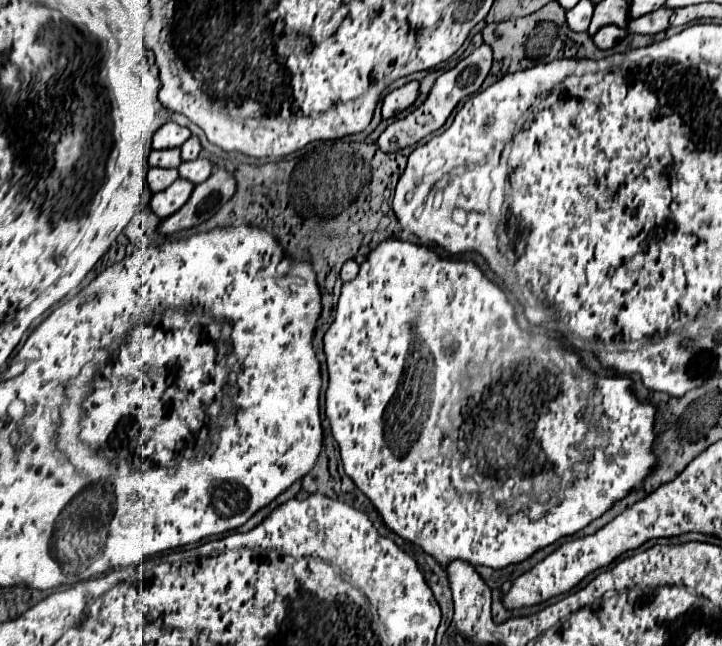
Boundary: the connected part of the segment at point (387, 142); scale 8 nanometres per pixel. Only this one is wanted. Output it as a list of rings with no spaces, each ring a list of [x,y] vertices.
[[[480,45],[480,47],[474,49],[466,59],[462,59],[456,67],[448,69],[446,73],[442,73],[442,75],[436,79],[436,83],[432,85],[432,89],[430,89],[426,101],[424,101],[420,107],[416,107],[416,109],[414,109],[410,115],[406,115],[404,119],[398,119],[398,121],[394,121],[392,125],[386,127],[386,131],[378,137],[380,149],[386,151],[386,153],[398,151],[398,149],[404,149],[404,147],[408,147],[408,145],[418,143],[418,141],[420,141],[422,137],[426,137],[428,133],[438,131],[438,129],[444,125],[444,121],[450,117],[452,109],[460,103],[460,99],[470,97],[470,95],[474,95],[474,93],[480,89],[480,85],[482,85],[482,81],[486,79],[490,67],[492,67],[492,49],[490,49],[488,45]]]

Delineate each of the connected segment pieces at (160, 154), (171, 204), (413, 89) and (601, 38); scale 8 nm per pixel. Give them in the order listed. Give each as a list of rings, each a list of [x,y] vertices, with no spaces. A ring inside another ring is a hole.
[[[162,149],[162,151],[152,151],[148,157],[148,165],[150,167],[162,167],[162,169],[170,169],[170,167],[178,167],[182,163],[180,159],[180,149]]]
[[[176,179],[168,189],[152,195],[152,201],[150,201],[150,207],[152,211],[160,217],[160,219],[166,219],[170,217],[172,213],[176,213],[190,197],[194,189],[194,183],[188,183],[186,179]]]
[[[412,81],[400,89],[390,91],[382,101],[382,119],[388,119],[388,117],[408,109],[416,97],[418,97],[418,81]]]
[[[608,25],[608,27],[602,27],[596,35],[594,35],[594,45],[598,49],[610,49],[614,43],[622,41],[626,37],[626,29],[620,29],[616,25]]]

